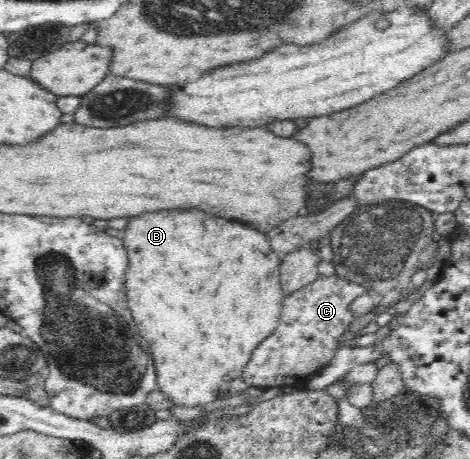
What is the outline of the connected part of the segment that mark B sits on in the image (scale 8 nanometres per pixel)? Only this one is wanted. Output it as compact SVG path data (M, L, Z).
M173 210L173 212L159 212L159 214L157 212L141 214L131 224L128 223L120 235L129 259L129 268L125 272L128 307L131 309L132 317L137 323L141 335L149 344L157 372L158 390L163 392L167 400L173 402L175 407L208 406L208 404L220 400L223 394L229 393L231 381L241 378L257 346L266 340L266 337L271 336L279 326L285 297L279 272L281 254L270 247L269 241L261 232L257 232L249 226L243 226L243 224L231 224L229 220L205 214L201 210Z

